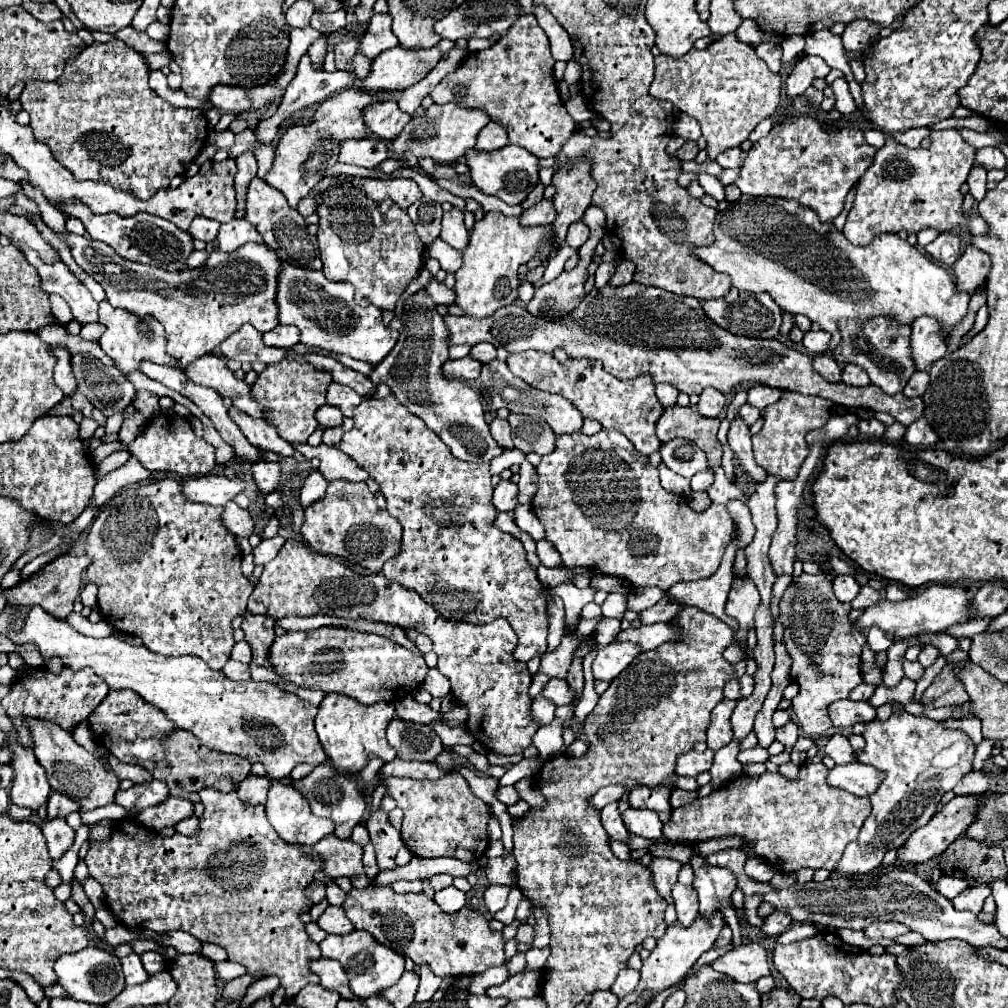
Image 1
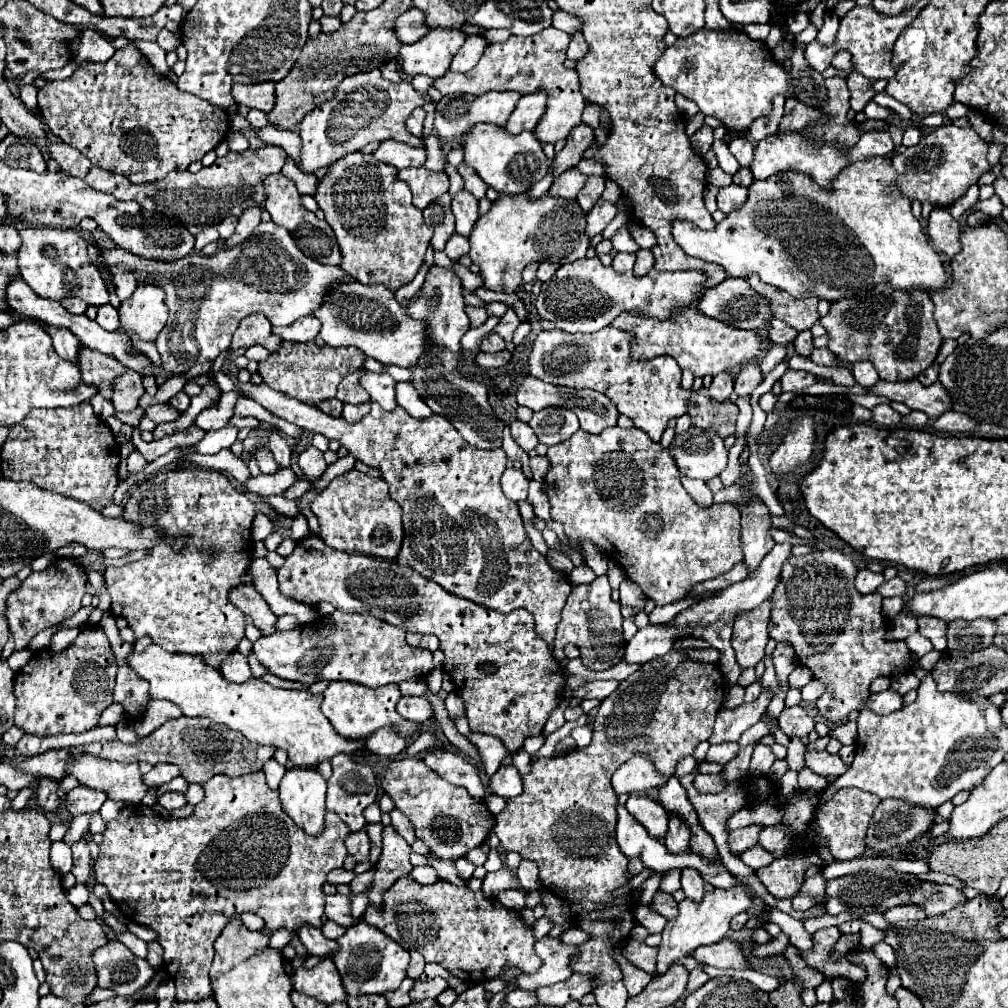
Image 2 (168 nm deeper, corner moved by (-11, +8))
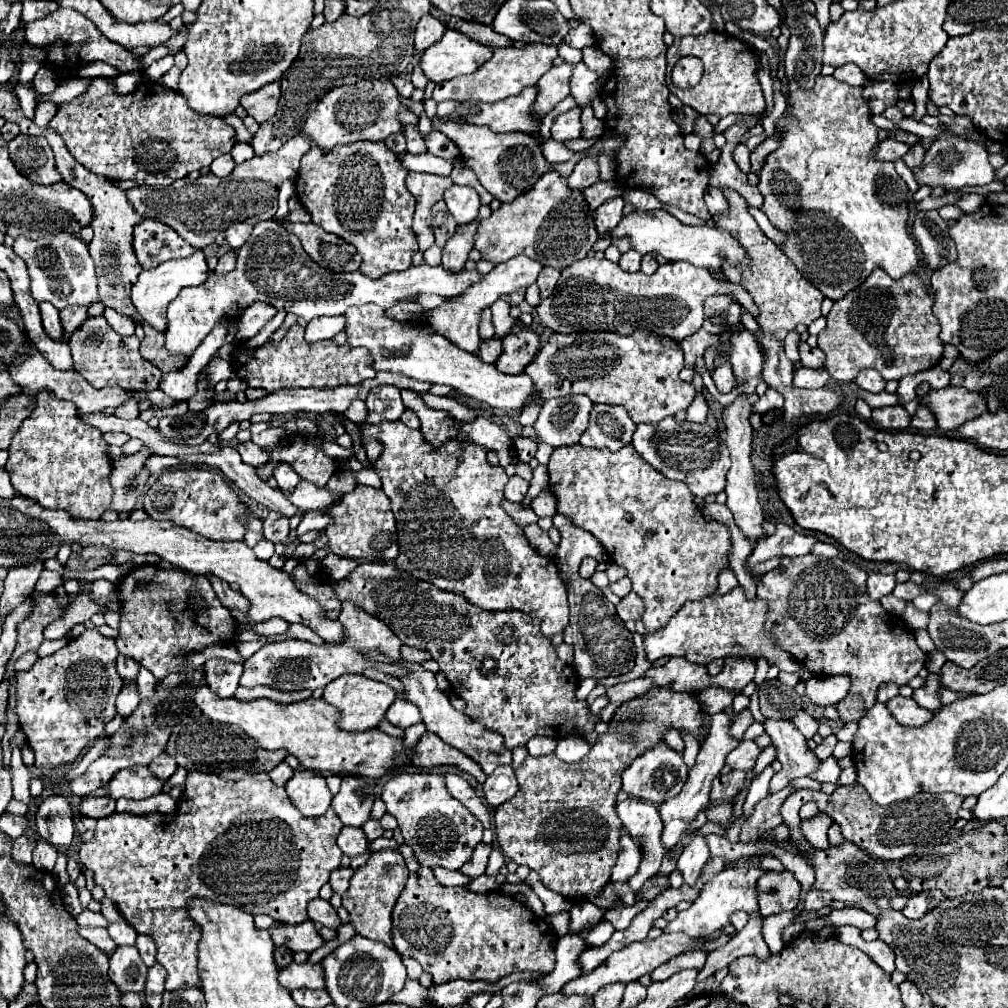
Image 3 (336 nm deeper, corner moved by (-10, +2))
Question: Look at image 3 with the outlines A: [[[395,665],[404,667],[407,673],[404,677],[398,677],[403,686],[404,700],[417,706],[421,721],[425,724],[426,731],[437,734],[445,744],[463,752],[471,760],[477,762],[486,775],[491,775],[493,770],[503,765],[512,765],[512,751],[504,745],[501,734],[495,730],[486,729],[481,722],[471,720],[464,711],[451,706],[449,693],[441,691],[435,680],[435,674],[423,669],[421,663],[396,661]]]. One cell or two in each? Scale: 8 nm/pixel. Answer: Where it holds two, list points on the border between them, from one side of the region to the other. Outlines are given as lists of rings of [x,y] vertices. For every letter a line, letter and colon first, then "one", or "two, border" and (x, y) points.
A: one

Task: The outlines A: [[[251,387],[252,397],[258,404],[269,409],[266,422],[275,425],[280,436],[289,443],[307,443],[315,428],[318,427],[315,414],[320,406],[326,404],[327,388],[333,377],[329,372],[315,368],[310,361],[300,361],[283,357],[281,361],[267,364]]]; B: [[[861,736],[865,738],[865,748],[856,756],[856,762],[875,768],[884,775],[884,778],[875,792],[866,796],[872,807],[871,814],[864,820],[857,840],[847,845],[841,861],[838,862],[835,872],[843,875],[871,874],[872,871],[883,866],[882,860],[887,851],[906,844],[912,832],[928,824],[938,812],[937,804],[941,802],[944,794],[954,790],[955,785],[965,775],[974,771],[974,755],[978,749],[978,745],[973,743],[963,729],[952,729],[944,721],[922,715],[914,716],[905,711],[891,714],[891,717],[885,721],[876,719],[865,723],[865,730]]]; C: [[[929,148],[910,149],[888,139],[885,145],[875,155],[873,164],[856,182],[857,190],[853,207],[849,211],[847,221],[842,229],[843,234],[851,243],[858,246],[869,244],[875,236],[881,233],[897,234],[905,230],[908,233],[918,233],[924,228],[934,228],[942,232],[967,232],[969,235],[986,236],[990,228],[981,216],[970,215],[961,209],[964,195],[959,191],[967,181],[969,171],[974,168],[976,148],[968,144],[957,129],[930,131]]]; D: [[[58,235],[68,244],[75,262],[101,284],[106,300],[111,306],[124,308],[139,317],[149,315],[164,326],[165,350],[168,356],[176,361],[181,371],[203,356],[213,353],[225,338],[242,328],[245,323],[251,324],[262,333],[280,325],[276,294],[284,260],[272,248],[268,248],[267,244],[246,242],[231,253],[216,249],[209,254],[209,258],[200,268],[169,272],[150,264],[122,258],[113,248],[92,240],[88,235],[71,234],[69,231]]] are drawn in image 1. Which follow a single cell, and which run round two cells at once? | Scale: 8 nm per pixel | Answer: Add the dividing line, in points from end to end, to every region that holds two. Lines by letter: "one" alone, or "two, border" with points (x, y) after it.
A: one
B: one
C: one
D: one

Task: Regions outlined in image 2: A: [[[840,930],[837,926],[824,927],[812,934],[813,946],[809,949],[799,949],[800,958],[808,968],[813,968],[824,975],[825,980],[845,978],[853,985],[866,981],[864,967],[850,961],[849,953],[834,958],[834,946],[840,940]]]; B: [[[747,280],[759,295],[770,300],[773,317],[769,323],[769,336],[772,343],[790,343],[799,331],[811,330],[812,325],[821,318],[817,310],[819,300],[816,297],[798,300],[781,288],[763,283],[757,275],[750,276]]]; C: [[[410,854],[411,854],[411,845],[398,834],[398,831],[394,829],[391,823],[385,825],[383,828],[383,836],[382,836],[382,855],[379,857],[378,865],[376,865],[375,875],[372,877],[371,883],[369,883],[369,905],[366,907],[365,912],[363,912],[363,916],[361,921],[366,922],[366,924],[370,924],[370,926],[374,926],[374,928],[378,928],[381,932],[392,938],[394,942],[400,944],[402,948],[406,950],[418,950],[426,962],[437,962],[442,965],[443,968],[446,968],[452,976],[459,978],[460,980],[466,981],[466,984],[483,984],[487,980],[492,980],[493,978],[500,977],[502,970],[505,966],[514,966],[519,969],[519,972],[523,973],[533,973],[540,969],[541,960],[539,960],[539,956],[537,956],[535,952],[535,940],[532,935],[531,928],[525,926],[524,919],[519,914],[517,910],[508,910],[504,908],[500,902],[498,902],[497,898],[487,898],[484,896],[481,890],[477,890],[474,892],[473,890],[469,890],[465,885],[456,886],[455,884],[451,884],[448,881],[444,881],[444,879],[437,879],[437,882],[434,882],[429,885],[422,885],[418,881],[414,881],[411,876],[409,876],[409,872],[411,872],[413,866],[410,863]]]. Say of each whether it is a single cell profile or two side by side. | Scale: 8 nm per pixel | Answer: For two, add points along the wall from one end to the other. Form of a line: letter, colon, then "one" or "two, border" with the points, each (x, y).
A: one
B: two, border (772, 317), (784, 321), (798, 331)
C: two, border (408, 875), (405, 874), (398, 877), (382, 893), (382, 900), (379, 905), (369, 904)

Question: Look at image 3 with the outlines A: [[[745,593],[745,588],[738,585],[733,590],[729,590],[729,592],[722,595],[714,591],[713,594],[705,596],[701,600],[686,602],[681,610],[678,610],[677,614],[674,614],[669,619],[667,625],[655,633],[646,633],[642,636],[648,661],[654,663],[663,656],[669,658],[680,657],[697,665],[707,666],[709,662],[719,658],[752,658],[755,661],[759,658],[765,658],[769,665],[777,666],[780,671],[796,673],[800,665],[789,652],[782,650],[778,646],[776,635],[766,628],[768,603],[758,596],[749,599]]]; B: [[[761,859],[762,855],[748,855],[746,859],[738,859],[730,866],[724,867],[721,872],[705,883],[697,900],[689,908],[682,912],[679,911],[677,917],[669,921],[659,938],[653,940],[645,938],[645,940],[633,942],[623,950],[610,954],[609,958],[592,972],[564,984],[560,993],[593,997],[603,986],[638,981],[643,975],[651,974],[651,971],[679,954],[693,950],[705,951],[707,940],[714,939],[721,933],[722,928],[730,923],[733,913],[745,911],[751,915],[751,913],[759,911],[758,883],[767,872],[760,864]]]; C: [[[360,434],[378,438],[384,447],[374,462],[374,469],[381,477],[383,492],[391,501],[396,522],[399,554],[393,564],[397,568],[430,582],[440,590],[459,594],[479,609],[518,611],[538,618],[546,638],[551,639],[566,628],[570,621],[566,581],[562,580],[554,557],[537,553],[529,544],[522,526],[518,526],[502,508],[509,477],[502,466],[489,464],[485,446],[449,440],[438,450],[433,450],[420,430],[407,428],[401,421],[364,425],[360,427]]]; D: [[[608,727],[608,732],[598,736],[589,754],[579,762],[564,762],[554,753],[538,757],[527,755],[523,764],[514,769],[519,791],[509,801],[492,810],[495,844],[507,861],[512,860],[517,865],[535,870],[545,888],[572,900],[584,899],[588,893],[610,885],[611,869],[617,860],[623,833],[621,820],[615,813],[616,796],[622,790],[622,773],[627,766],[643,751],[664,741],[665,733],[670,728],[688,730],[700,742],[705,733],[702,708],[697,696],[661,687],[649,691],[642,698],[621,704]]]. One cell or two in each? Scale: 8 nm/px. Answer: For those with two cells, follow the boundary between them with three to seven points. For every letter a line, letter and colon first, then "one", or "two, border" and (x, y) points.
A: one
B: two, border (664, 932), (682, 932), (691, 939), (699, 939), (701, 937), (707, 939)
C: one
D: one

